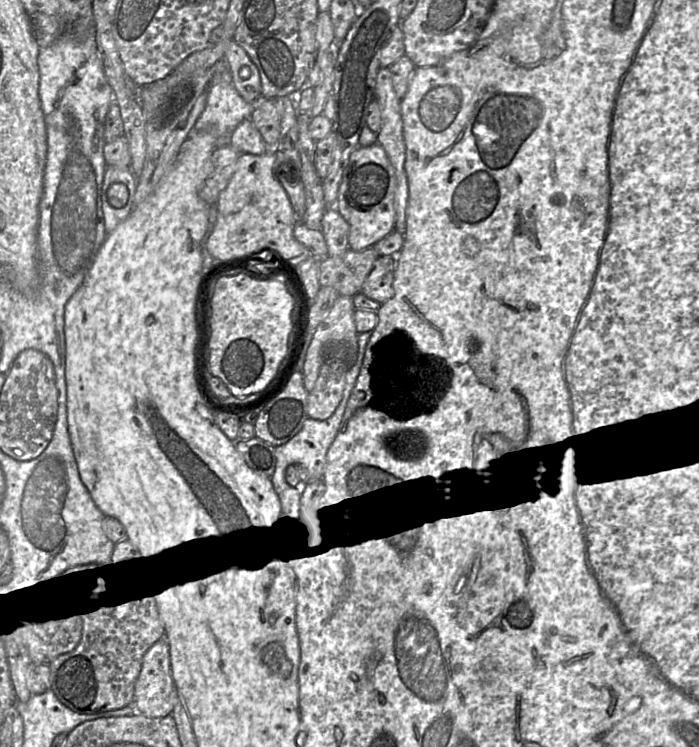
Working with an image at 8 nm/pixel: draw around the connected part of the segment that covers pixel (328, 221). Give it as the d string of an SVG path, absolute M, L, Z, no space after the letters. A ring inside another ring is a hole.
M328 206L321 222L321 232L328 247L328 256L342 255L349 249L349 224L335 206Z

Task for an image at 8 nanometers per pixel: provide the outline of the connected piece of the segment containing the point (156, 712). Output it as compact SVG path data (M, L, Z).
M163 637L143 656L132 705L142 715L160 719L172 714L177 696L171 673L169 643Z

